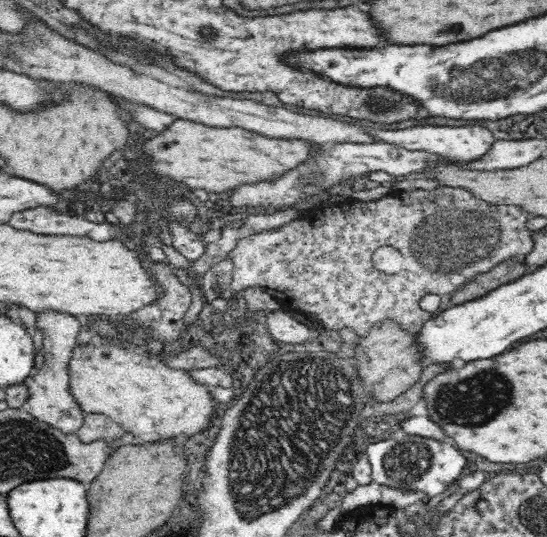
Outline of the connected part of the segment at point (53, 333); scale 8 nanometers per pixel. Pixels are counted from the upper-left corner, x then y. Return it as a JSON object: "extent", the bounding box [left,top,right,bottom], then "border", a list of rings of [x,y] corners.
{"extent":[20,314,85,433],"border":[[[41,314],[37,318],[36,326],[41,326],[45,331],[44,365],[41,370],[25,378],[29,397],[20,408],[28,412],[31,417],[50,424],[62,432],[75,433],[83,422],[85,412],[69,397],[69,391],[67,391],[69,377],[65,373],[65,364],[71,356],[71,348],[75,346],[75,336],[81,329],[80,323],[69,314]]]}

